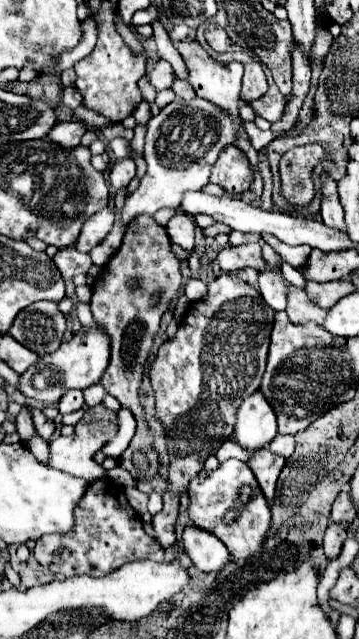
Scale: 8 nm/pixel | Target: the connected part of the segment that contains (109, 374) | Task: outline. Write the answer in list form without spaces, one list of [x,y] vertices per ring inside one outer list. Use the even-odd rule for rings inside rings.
[[[136,217],[130,229],[124,233],[124,241],[116,255],[102,267],[94,283],[94,295],[90,299],[92,315],[98,323],[106,325],[108,335],[112,335],[112,357],[110,365],[102,377],[104,389],[114,395],[122,407],[130,409],[138,431],[130,443],[130,451],[146,449],[150,459],[158,459],[158,451],[152,447],[152,429],[146,423],[146,413],[140,401],[140,385],[148,375],[146,365],[154,345],[154,337],[160,329],[160,319],[168,311],[170,303],[176,301],[178,289],[182,285],[180,259],[170,249],[170,237],[164,227],[160,227],[152,217]],[[132,279],[140,281],[140,289],[130,293],[126,287]]]

